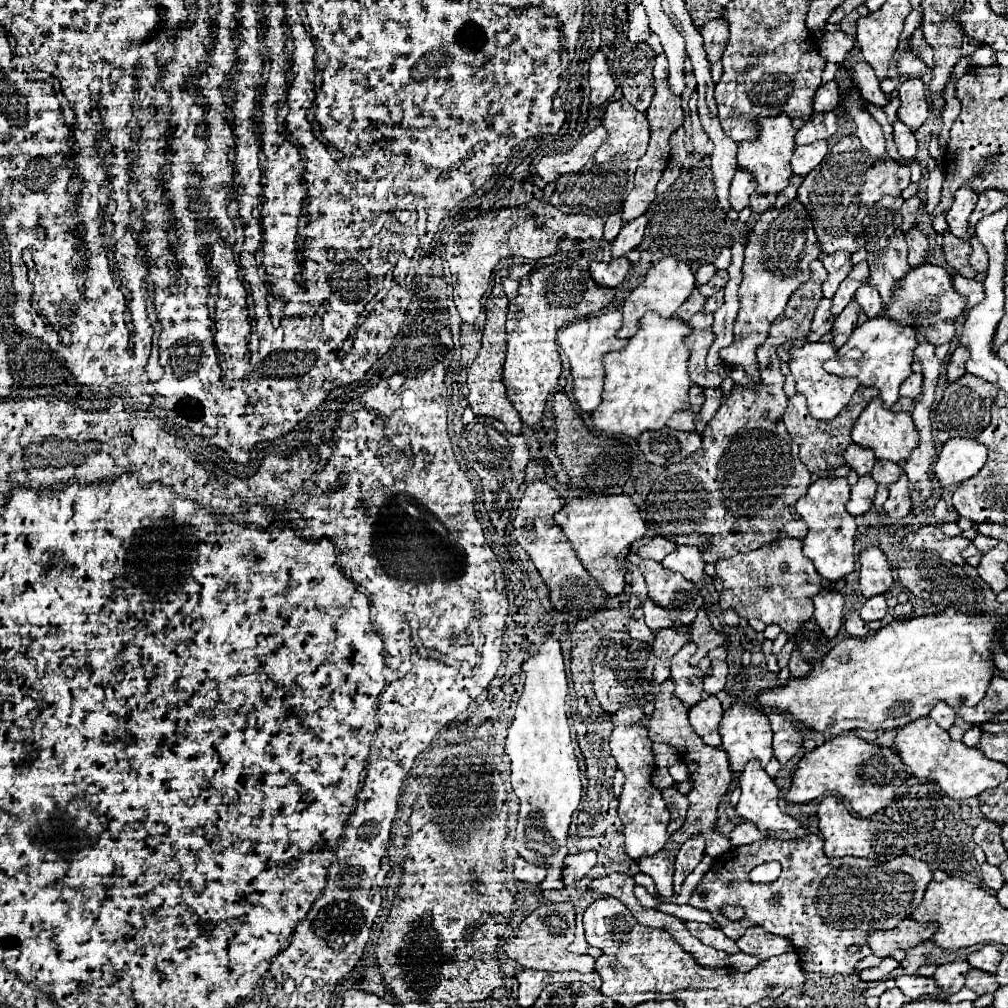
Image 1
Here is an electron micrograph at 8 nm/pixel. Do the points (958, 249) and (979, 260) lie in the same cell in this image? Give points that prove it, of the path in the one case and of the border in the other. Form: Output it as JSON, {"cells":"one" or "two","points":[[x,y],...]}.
{"cells":"two","points":[[969,241],[972,248],[971,255],[969,256],[970,267],[972,267],[972,269],[977,274]]}

